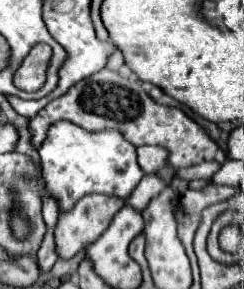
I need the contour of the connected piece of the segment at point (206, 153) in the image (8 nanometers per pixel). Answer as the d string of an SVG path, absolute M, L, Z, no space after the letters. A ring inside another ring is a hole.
M107 68L77 82L75 86L71 86L71 90L67 94L53 100L47 108L37 112L37 116L33 116L29 120L31 144L35 150L39 150L43 146L49 126L59 120L73 122L89 132L117 130L133 146L145 146L145 144L161 146L169 152L167 162L173 168L187 168L187 166L195 166L205 160L223 164L227 160L225 152L207 136L207 132L199 124L195 124L189 116L185 116L179 108L157 104L155 100L151 100L149 94L143 92L141 82L125 78L119 72L111 72Z

